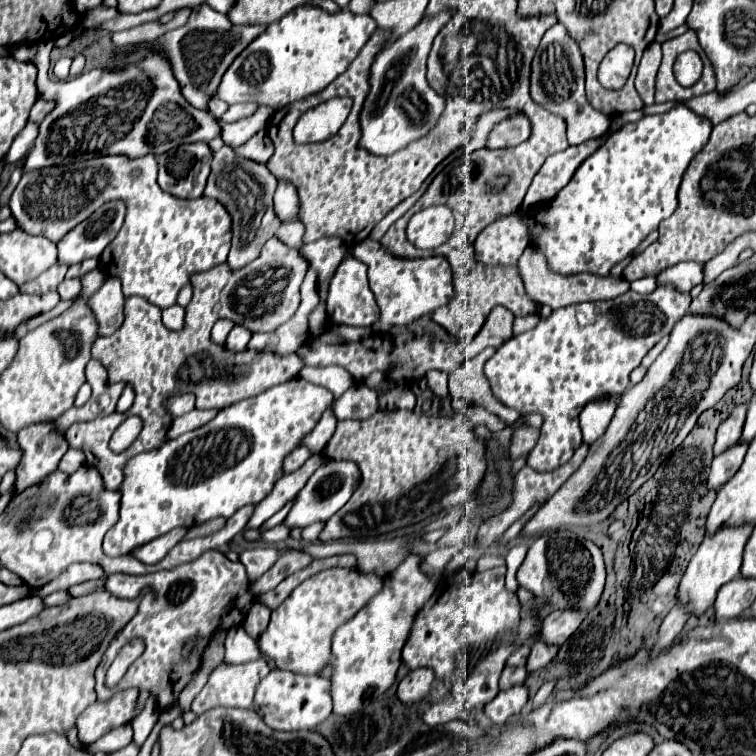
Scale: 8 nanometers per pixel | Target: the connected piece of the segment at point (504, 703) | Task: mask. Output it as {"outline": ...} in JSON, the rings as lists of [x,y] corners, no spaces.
{"outline":[[[526,685],[500,691],[486,707],[484,713],[490,717],[494,725],[504,725],[514,713],[520,713],[528,703],[528,689]]]}

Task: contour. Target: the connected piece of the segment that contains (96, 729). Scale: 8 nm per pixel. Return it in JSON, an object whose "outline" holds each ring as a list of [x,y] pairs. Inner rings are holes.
{"outline":[[[128,689],[116,693],[108,701],[96,701],[90,705],[80,719],[76,721],[78,727],[78,737],[82,743],[94,743],[100,739],[104,733],[130,723],[134,717],[134,705],[138,699],[138,689]]]}

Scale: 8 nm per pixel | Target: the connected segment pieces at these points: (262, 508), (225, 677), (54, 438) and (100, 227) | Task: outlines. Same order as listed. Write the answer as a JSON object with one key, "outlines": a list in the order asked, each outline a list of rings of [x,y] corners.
{"outlines":[[[[312,455],[312,457],[308,459],[308,463],[304,463],[304,467],[300,467],[298,471],[294,471],[294,473],[290,473],[290,475],[280,477],[280,479],[276,481],[274,489],[270,491],[270,495],[266,495],[266,497],[256,505],[254,515],[252,515],[250,523],[248,523],[248,527],[252,527],[252,529],[260,527],[260,523],[264,523],[268,517],[272,517],[278,509],[282,509],[282,507],[296,495],[296,491],[310,479],[310,475],[316,471],[318,465],[320,465],[320,463],[318,463],[318,455]]],[[[250,661],[242,665],[220,663],[208,675],[204,689],[196,695],[191,710],[196,715],[212,707],[242,707],[250,709],[258,683],[270,673],[266,661]]],[[[36,423],[18,431],[18,443],[24,451],[24,459],[16,467],[16,481],[12,497],[20,495],[32,485],[38,485],[44,477],[58,469],[64,449],[64,437],[54,431],[52,423]]],[[[124,201],[104,203],[102,209],[94,211],[58,241],[58,261],[70,267],[88,257],[100,257],[104,247],[118,235],[124,213]]]]}

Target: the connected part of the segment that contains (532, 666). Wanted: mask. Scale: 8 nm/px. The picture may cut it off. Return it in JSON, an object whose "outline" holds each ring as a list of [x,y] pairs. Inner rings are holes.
{"outline":[[[536,641],[536,645],[532,647],[532,653],[528,657],[528,663],[526,663],[526,671],[534,673],[534,671],[546,667],[556,657],[556,651],[558,651],[558,647],[548,647],[542,641]]]}

